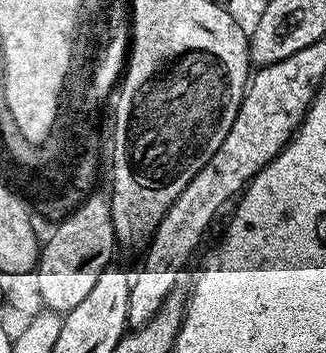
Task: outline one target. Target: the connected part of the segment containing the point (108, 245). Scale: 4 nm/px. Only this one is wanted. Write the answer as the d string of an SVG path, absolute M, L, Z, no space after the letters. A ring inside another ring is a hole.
M90 196L76 210L64 215L49 239L44 239L39 250L35 271L39 276L44 309L62 316L83 300L95 288L95 280L114 261L113 217L109 211L109 198Z

